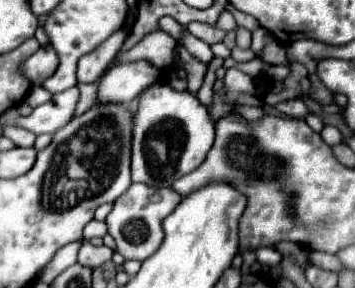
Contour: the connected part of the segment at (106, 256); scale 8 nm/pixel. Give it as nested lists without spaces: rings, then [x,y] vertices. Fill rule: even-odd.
[[[84,242],[82,248],[80,248],[80,252],[78,252],[78,264],[94,270],[94,268],[102,266],[104,262],[111,260],[113,254],[114,250],[110,250],[110,248],[105,245],[96,248],[96,246],[92,246],[90,242]]]

